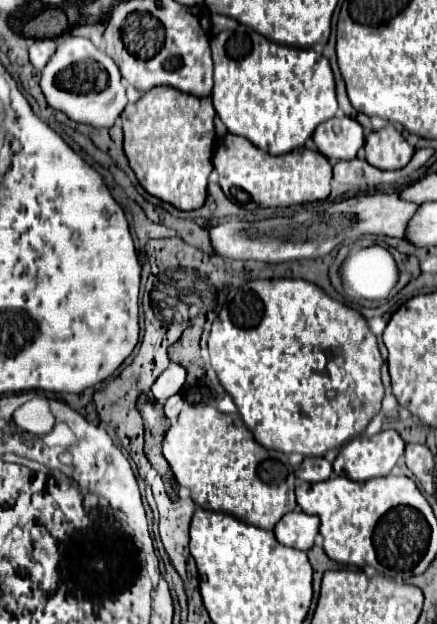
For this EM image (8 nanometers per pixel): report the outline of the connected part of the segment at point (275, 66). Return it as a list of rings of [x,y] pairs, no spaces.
[[[249,26],[223,30],[211,38],[215,62],[213,106],[229,132],[249,138],[269,154],[285,154],[303,146],[313,130],[335,116],[335,80],[329,60],[315,50],[299,50],[269,42]]]

